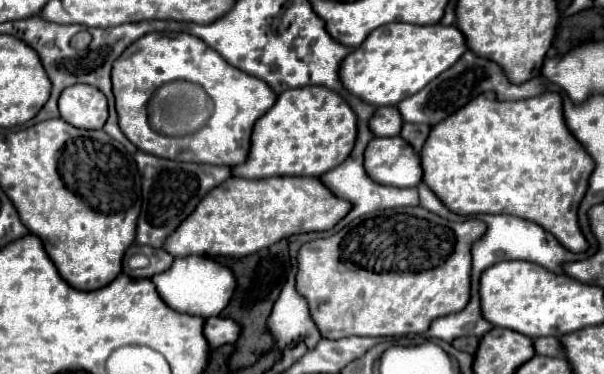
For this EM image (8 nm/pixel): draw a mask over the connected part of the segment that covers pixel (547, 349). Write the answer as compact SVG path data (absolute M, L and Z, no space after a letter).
M556 337L534 339L534 349L538 355L548 355L548 357L562 357L564 355L564 349L560 349L560 339L556 339Z

